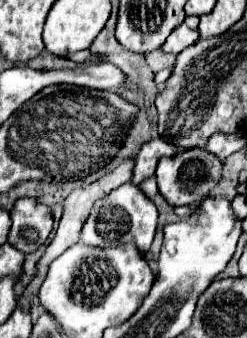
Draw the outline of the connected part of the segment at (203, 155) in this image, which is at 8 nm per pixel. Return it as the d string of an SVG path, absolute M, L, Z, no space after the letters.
M192 148L178 152L170 158L160 158L156 168L156 184L158 192L164 196L164 200L170 206L188 206L202 202L206 196L210 196L210 190L218 184L220 174L222 174L222 164L214 154L210 154L204 148Z

